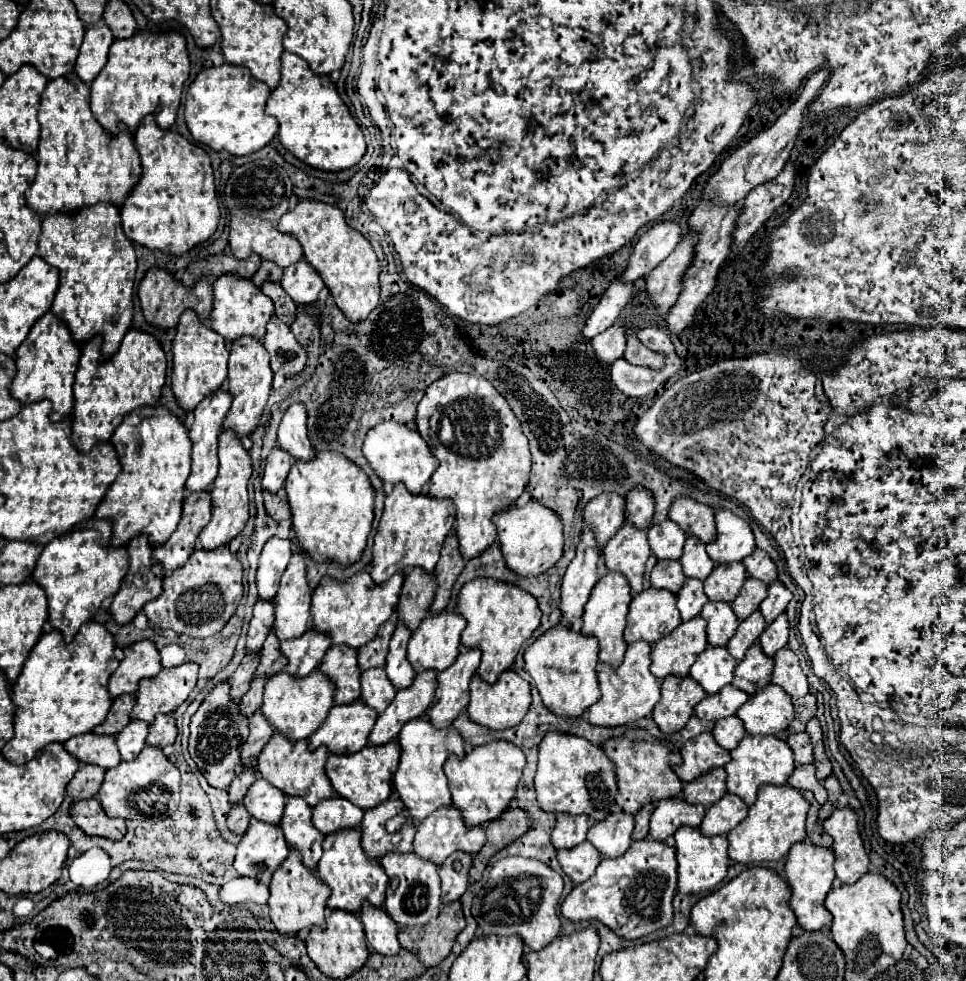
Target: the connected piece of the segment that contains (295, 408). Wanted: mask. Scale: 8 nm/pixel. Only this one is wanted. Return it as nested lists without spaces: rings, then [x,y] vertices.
[[[293,403],[279,425],[279,447],[285,449],[295,459],[311,459],[311,443],[307,437],[307,407],[303,403]]]

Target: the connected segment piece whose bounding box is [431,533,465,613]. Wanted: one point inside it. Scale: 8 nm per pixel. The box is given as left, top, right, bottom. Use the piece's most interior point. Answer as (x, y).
(451, 564)

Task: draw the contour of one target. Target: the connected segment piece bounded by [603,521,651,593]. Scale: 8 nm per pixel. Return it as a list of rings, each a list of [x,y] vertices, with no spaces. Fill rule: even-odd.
[[[627,521],[607,541],[607,545],[603,549],[607,569],[627,575],[627,581],[629,581],[633,593],[639,593],[643,589],[641,577],[643,577],[645,561],[649,559],[649,555],[651,555],[651,547],[649,547],[645,531],[637,529],[635,525],[627,523]]]

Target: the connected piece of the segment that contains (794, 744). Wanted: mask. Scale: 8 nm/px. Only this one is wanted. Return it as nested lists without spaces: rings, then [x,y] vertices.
[[[807,731],[791,733],[787,743],[795,753],[795,763],[811,763],[813,761],[813,745],[811,745],[811,737]]]

